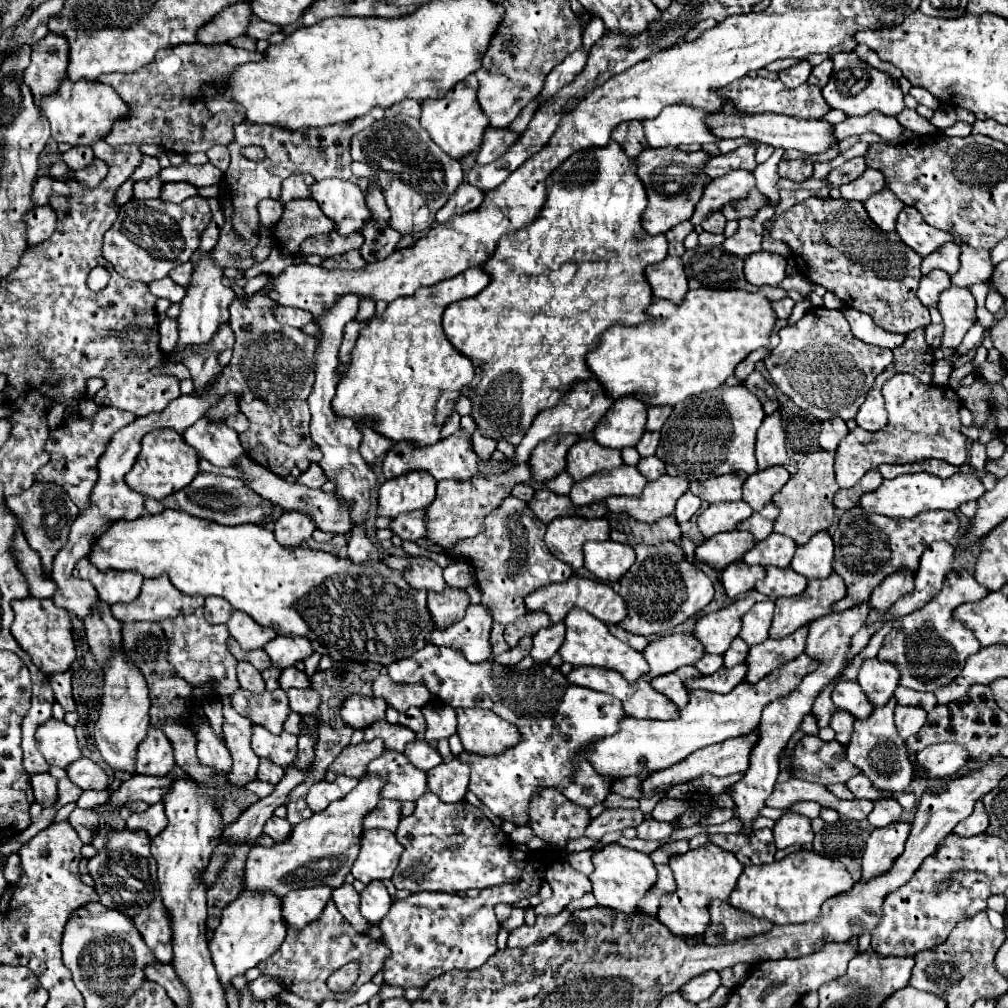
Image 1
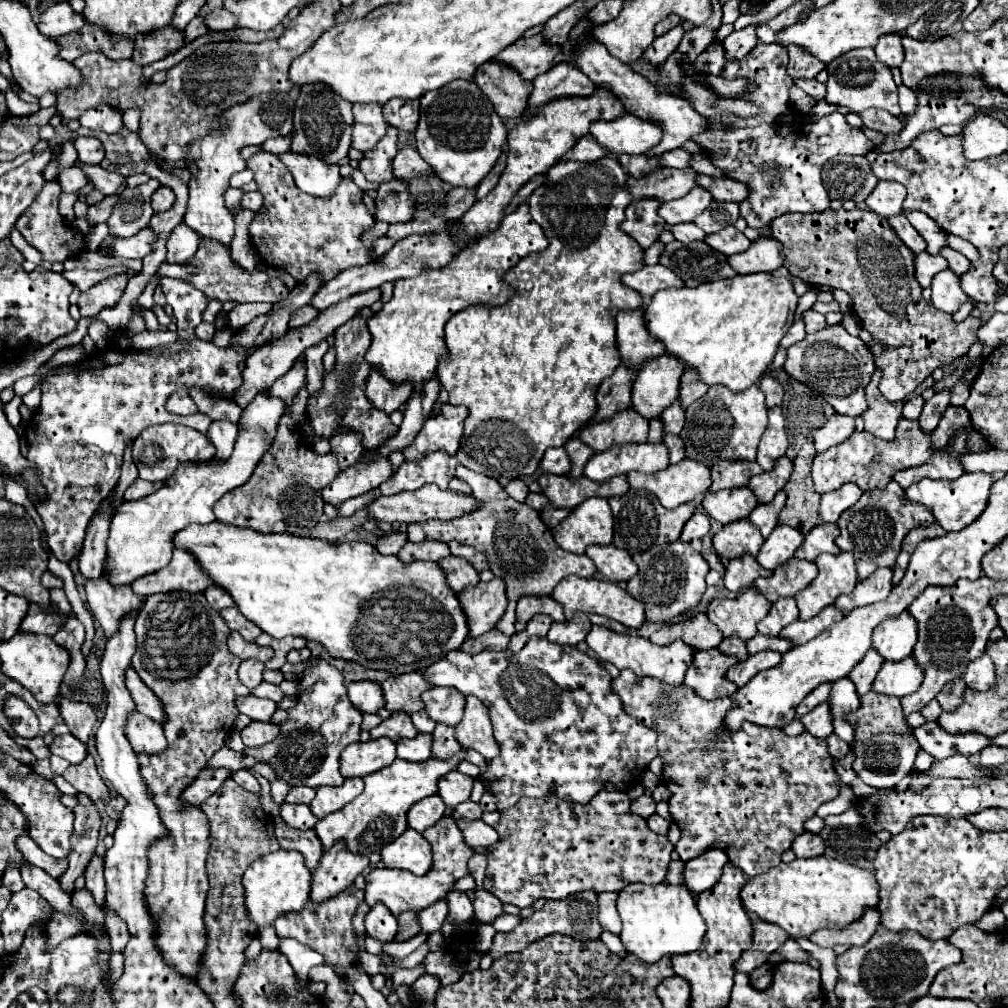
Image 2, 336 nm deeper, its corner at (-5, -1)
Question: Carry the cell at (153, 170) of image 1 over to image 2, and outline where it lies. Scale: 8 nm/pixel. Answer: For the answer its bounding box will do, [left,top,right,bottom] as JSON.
[74,160,124,196]

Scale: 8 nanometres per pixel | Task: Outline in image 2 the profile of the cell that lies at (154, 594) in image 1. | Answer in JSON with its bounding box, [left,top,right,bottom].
[132,548,212,598]

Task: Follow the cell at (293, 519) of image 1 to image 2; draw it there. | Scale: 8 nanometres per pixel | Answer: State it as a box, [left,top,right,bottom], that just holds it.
[322,456,394,506]

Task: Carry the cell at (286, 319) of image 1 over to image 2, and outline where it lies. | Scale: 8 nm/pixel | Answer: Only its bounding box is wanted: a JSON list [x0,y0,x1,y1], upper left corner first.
[290,306,318,328]

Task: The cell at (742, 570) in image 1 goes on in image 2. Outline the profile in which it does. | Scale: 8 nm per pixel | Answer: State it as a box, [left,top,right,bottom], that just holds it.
[724,556,772,590]

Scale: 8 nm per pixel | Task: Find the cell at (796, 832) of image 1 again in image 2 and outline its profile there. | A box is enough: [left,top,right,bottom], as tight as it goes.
[792,832,824,858]

